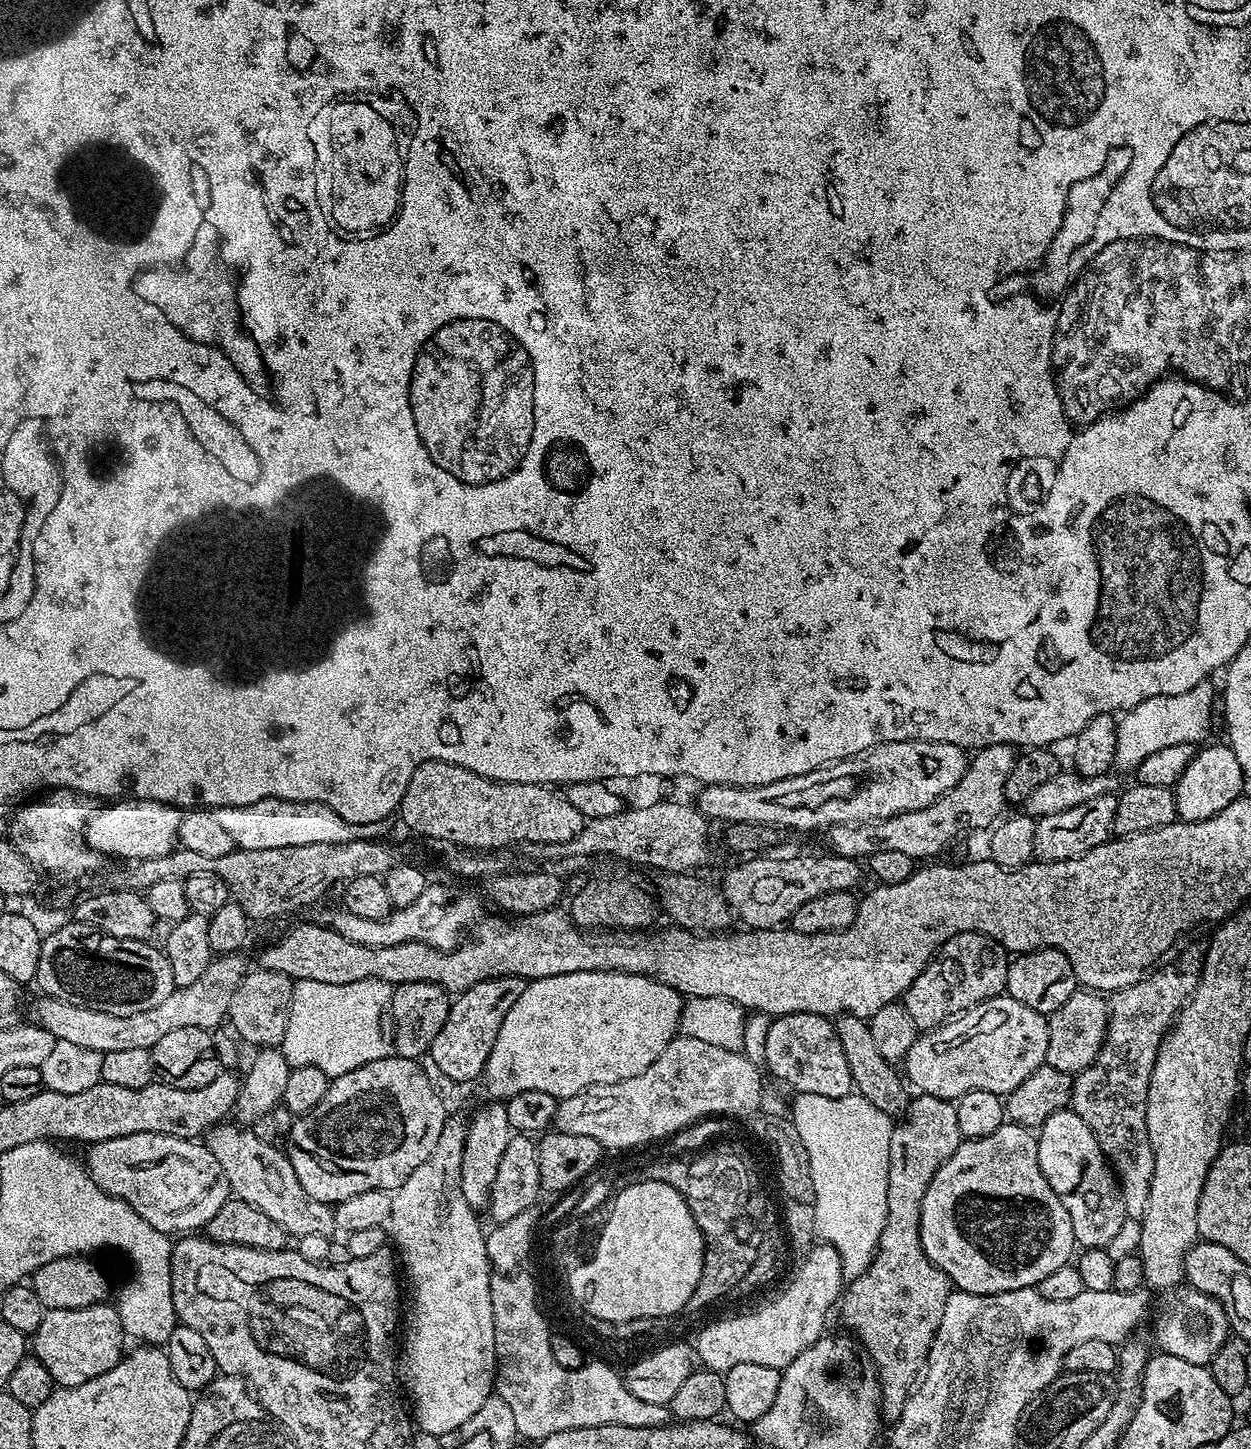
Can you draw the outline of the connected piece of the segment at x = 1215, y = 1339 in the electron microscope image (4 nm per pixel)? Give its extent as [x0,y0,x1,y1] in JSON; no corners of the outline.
[1156,1286,1230,1366]

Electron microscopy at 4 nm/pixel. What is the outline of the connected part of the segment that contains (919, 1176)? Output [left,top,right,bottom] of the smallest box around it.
[838,1094,961,1422]

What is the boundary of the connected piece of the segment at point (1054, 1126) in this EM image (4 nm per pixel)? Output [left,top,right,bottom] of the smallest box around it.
[1036,1112,1126,1249]

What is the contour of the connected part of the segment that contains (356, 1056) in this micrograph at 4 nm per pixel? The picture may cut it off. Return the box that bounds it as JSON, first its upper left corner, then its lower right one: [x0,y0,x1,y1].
[282,980,393,1078]

